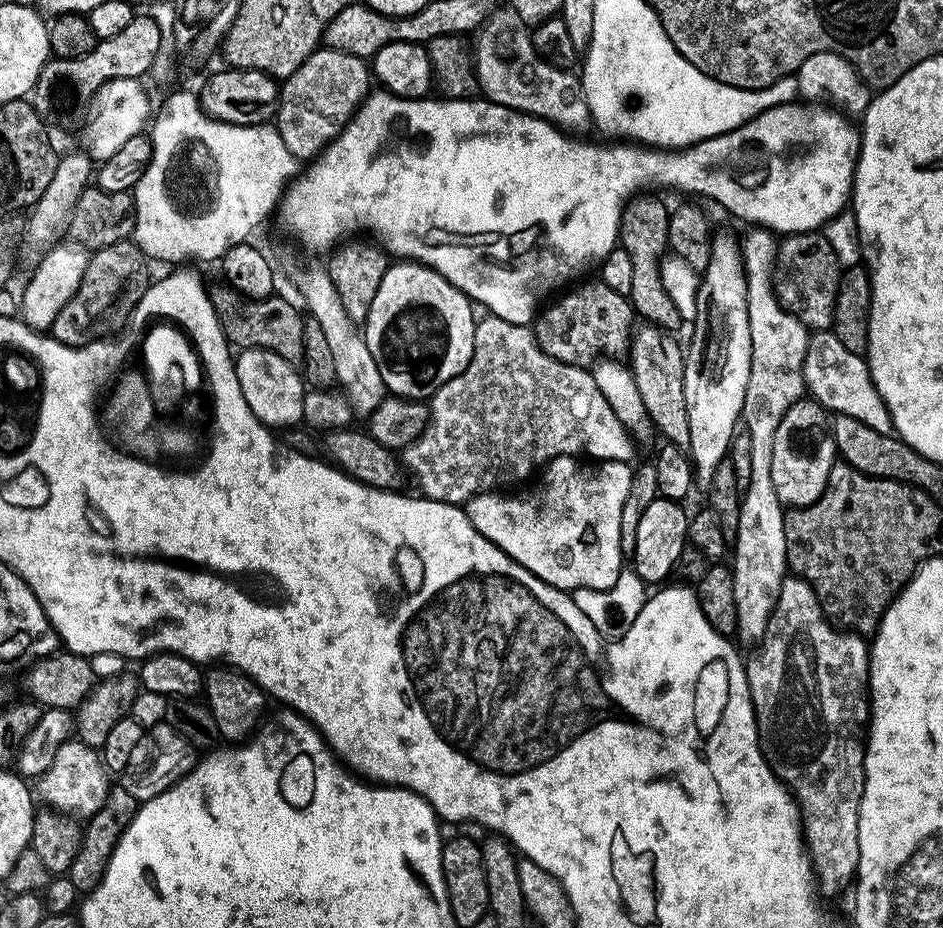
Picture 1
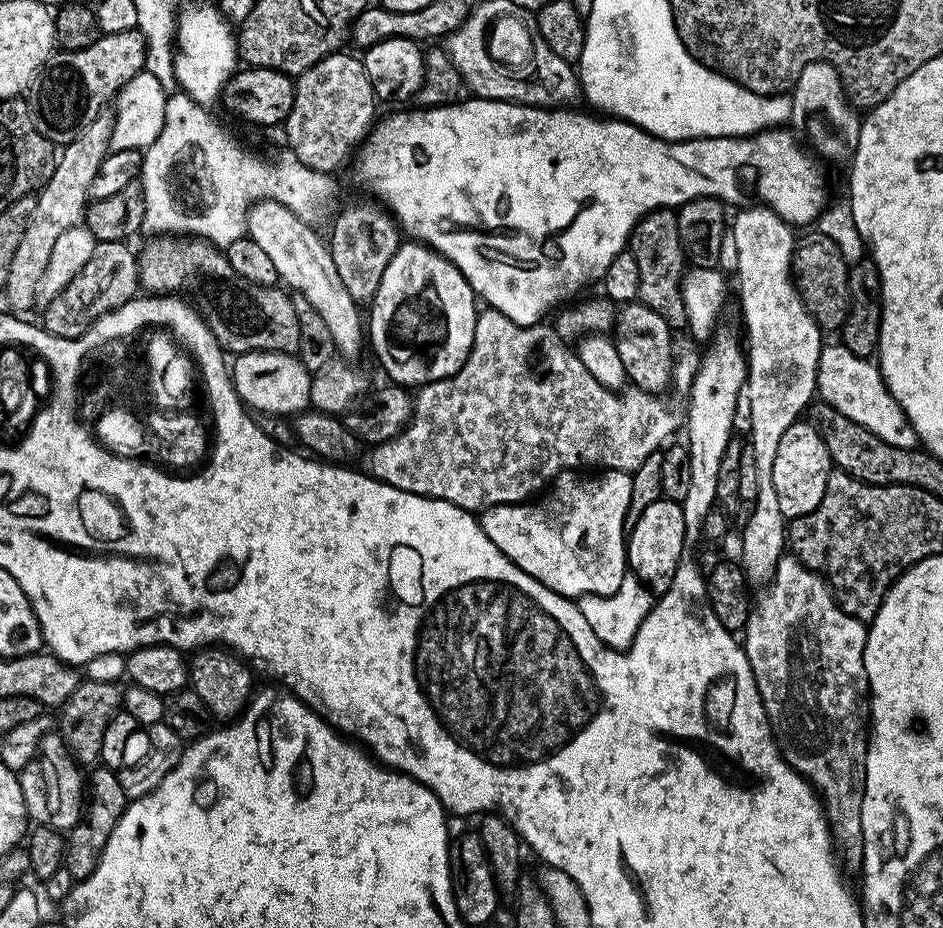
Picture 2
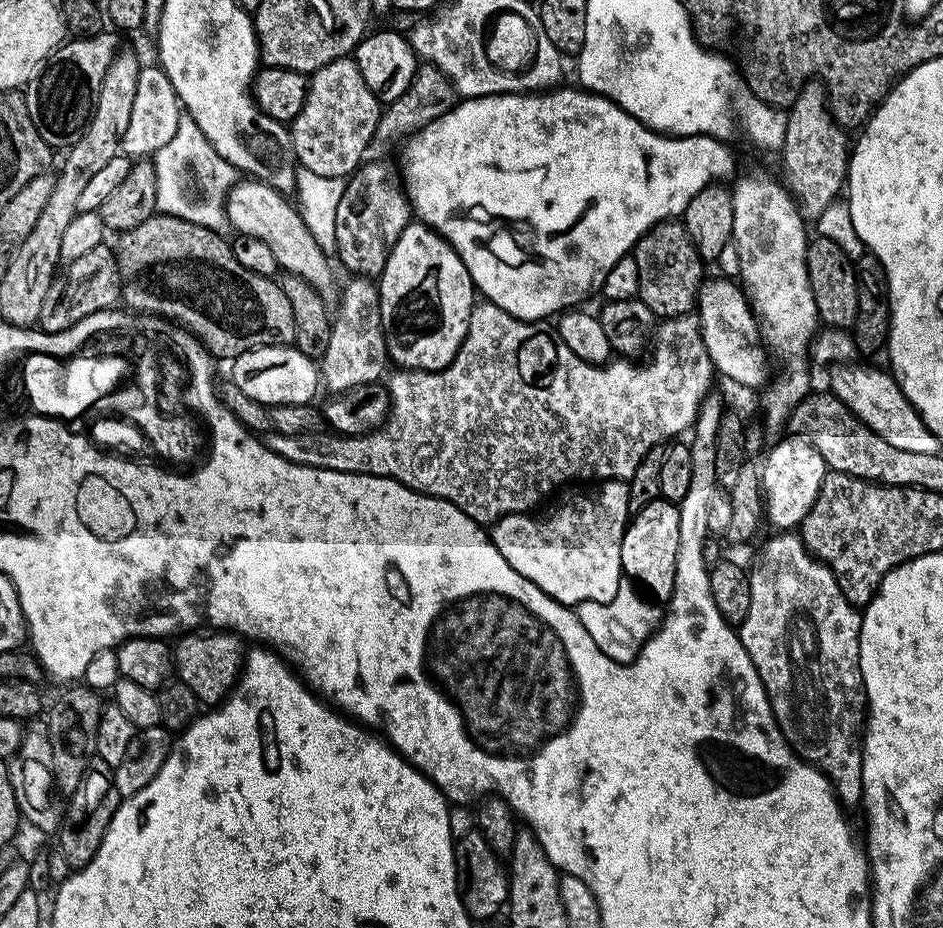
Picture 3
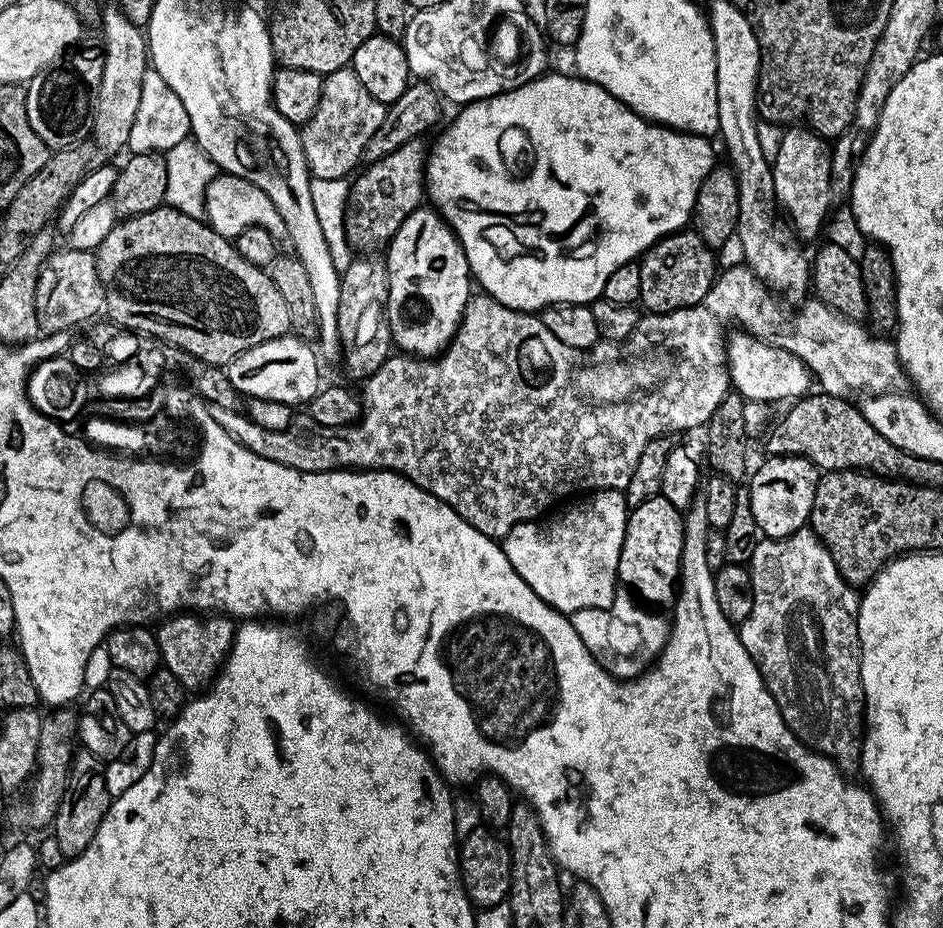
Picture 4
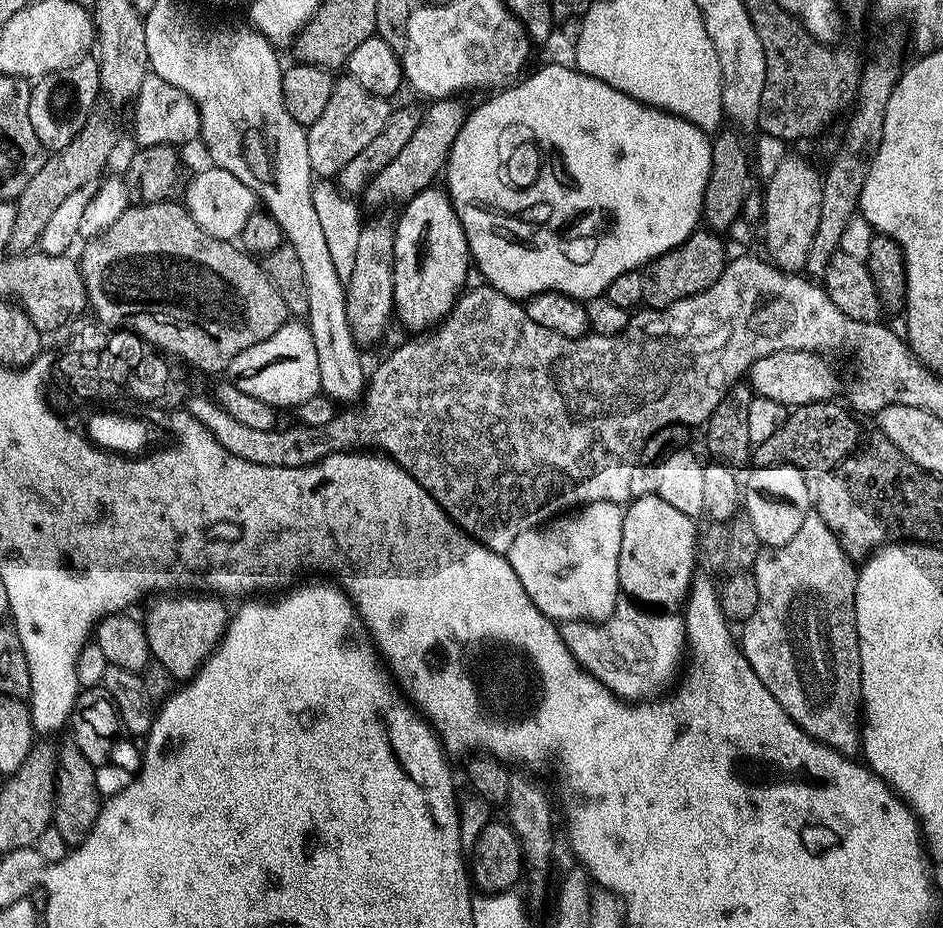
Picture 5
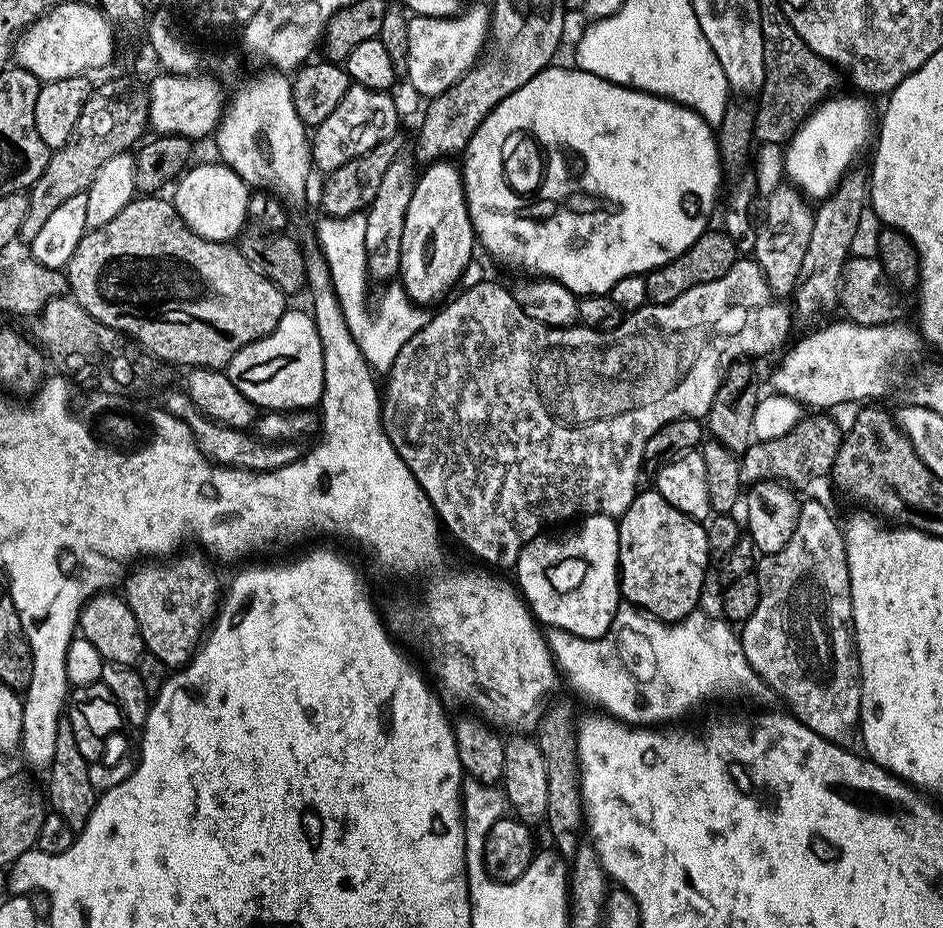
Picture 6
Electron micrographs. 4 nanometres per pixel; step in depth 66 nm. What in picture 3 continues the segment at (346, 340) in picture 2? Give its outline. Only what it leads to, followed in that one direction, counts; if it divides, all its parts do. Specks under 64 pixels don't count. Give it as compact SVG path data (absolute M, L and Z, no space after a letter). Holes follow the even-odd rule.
M244 178L233 184L224 201L224 210L228 214L228 223L239 235L262 238L270 250L274 250L277 265L284 272L293 272L321 294L328 294L332 288L332 268L329 257L318 246L314 234L310 234L304 225L304 219L295 207L288 205L285 193L279 187L271 188L271 183L260 178Z

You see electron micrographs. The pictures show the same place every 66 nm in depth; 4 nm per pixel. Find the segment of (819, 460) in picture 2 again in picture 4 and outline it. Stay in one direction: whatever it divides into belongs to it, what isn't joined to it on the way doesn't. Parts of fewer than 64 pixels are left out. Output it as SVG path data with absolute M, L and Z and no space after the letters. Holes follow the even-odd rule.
M771 456L764 460L748 482L750 504L761 535L765 539L781 540L809 523L821 473L804 456Z

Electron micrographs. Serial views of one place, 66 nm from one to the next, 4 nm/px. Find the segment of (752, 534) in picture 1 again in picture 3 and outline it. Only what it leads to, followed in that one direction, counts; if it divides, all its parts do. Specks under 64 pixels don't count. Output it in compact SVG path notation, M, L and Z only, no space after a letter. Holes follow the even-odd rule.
M760 168L742 172L735 177L736 185L730 188L734 206L732 244L734 252L736 248L736 260L740 263L738 280L758 321L763 343L784 367L780 376L773 375L767 387L759 393L764 424L770 431L776 432L787 425L793 410L810 392L810 345L817 335L816 324L820 320L806 266L810 232L804 229L806 221L791 193L777 177L776 181Z

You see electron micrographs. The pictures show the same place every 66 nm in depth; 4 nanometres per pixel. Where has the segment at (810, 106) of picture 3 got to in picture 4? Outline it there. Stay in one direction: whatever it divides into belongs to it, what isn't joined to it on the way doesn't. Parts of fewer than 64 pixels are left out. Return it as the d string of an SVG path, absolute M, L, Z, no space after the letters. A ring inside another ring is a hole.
M807 126L789 127L782 138L782 146L778 146L778 158L770 161L777 205L801 241L812 240L819 232L821 235L829 219L830 207L834 202L830 190L831 162L829 141Z

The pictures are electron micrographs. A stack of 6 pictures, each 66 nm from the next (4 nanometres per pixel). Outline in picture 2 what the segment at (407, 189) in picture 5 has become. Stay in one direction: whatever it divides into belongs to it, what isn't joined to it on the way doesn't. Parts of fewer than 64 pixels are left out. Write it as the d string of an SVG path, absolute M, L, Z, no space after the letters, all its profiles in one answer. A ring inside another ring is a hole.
M375 198L364 199L368 200L356 200L335 213L330 224L332 237L329 235L326 243L342 278L342 286L346 286L346 294L358 302L371 302L378 294L382 274L386 274L386 266L390 266L390 258L394 258L400 248L402 232L385 205Z

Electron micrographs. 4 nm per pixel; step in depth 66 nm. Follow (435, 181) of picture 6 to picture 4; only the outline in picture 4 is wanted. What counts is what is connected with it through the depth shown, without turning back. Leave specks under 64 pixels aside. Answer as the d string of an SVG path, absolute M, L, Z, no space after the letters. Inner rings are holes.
M421 206L415 208L410 214L410 218L406 218L406 222L402 222L402 226L398 226L394 238L388 242L386 249L386 267L388 270L388 325L390 326L393 345L395 345L401 353L409 356L419 356L421 358L435 358L439 356L440 353L447 348L458 330L460 319L464 313L464 307L468 305L470 293L473 291L471 288L474 288L474 281L468 270L468 259L464 253L464 247L460 244L458 237L452 233L452 227L444 221L444 217L436 211L435 207Z

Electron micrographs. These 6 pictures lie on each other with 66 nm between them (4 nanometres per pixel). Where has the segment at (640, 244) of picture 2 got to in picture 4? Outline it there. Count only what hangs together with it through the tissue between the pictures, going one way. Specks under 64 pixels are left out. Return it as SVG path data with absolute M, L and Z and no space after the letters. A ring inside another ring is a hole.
M681 230L664 236L657 244L650 245L643 256L639 257L642 274L639 303L649 313L673 312L679 308L700 304L716 283L716 256L714 249L706 246L706 242L702 242L702 238L694 230Z

